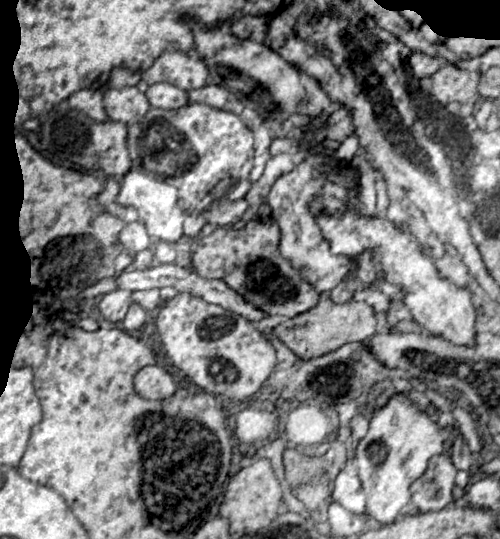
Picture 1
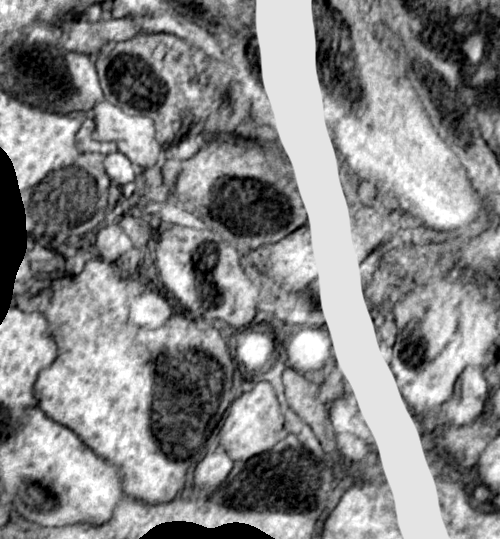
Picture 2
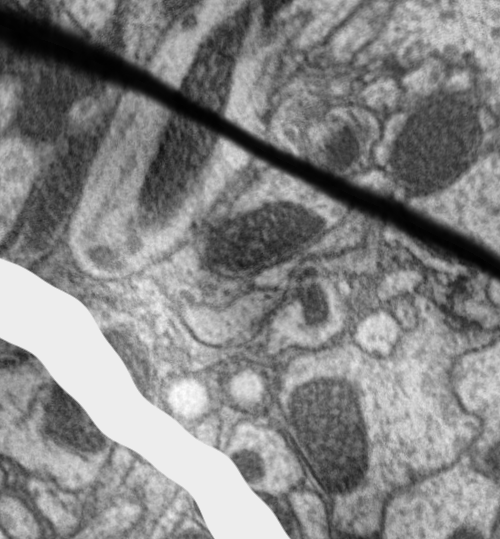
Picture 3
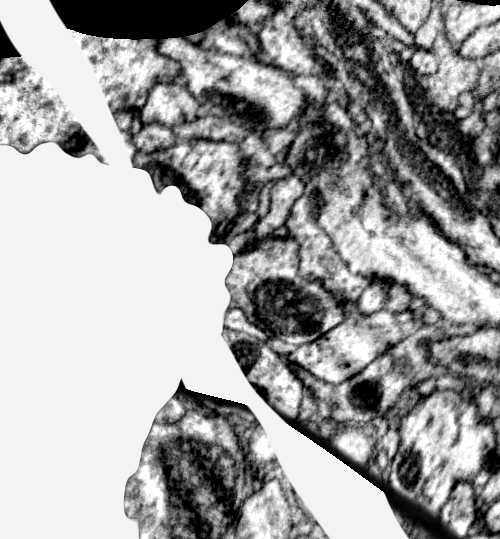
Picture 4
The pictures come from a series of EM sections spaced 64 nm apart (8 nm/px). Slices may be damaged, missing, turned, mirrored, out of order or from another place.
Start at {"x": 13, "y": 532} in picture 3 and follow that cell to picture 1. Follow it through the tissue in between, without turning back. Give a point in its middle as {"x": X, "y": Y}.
{"x": 487, "y": 494}

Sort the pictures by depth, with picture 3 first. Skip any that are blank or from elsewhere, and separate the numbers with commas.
3, 2, 4, 1

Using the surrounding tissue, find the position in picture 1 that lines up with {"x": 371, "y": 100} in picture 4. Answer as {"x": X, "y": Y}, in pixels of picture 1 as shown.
{"x": 365, "y": 90}

